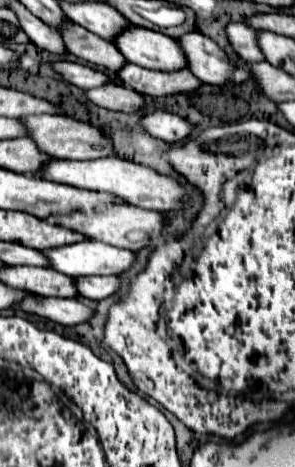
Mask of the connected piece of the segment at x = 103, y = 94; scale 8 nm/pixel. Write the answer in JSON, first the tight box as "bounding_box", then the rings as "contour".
{"bounding_box":[84,83,144,113],"contour":[[[106,83],[94,89],[86,89],[84,97],[104,109],[112,109],[112,111],[124,111],[124,113],[136,113],[138,109],[144,107],[144,99],[140,97],[140,93],[136,93],[134,89],[126,87],[126,85],[114,85],[114,83]]]}

